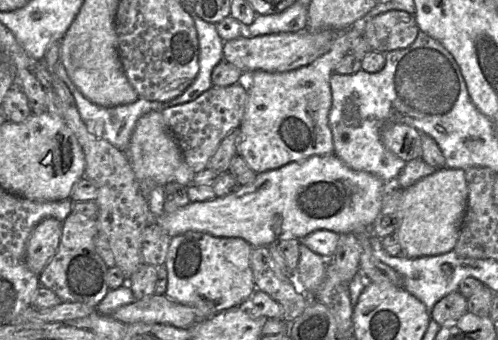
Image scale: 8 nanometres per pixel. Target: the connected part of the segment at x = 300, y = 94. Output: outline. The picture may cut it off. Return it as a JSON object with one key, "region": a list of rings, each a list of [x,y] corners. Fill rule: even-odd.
{"region":[[[364,21],[358,22],[344,30],[334,41],[329,50],[312,63],[286,72],[255,71],[245,76],[247,80],[247,101],[245,112],[239,126],[236,139],[237,155],[240,155],[256,173],[278,169],[288,163],[306,159],[311,156],[334,154],[328,115],[332,105],[330,78],[336,66],[349,54],[353,42],[363,37]]]}

